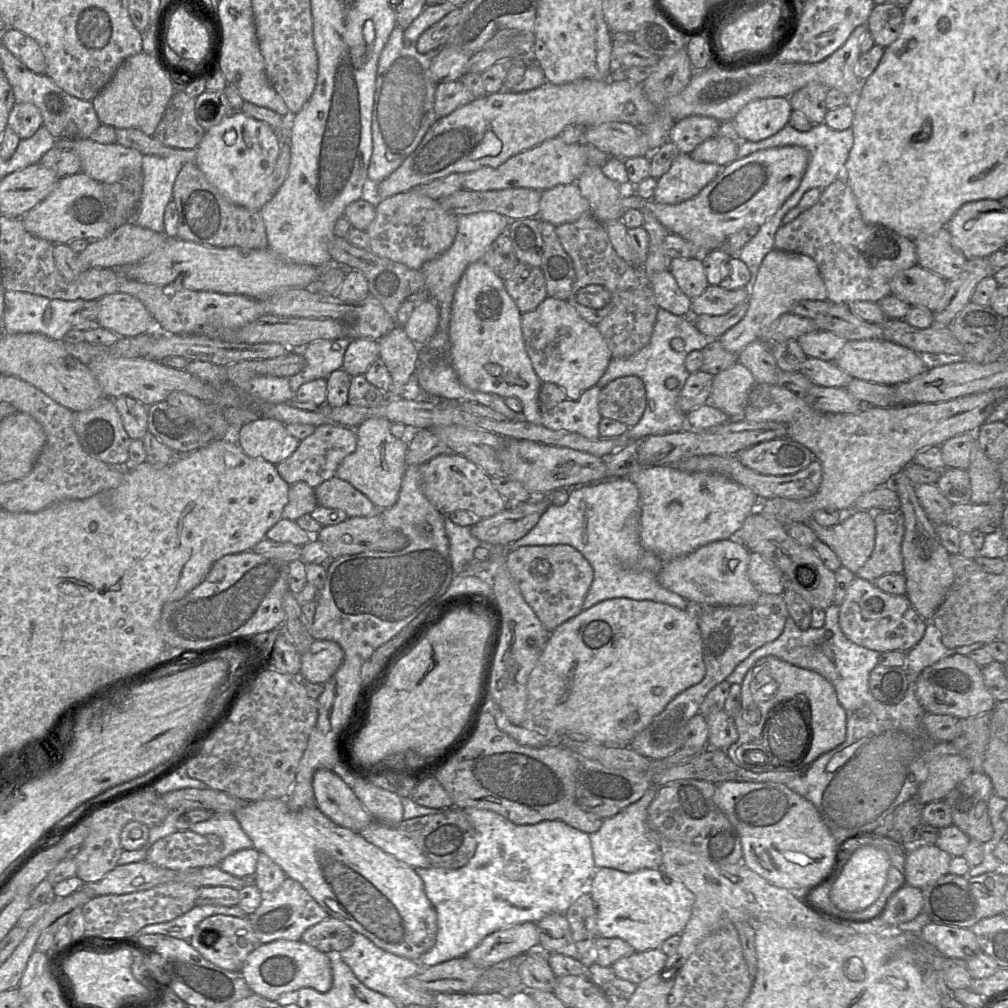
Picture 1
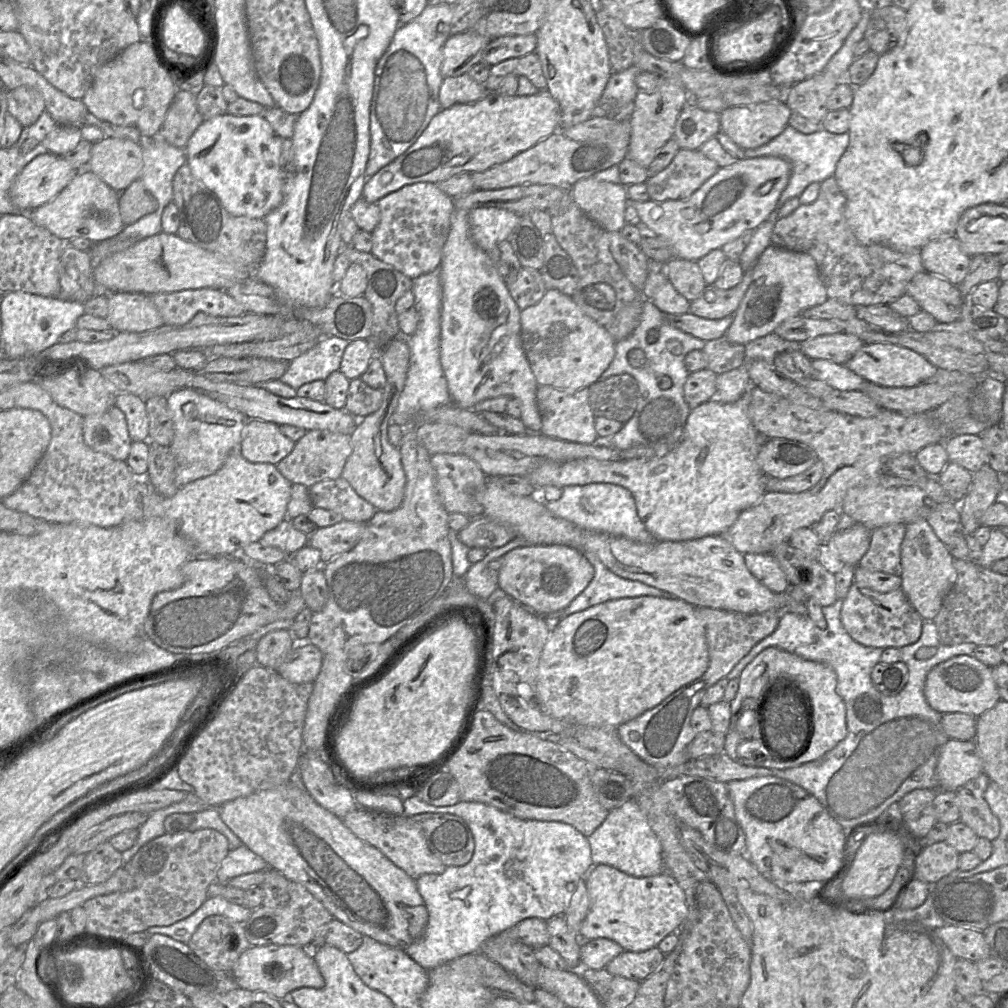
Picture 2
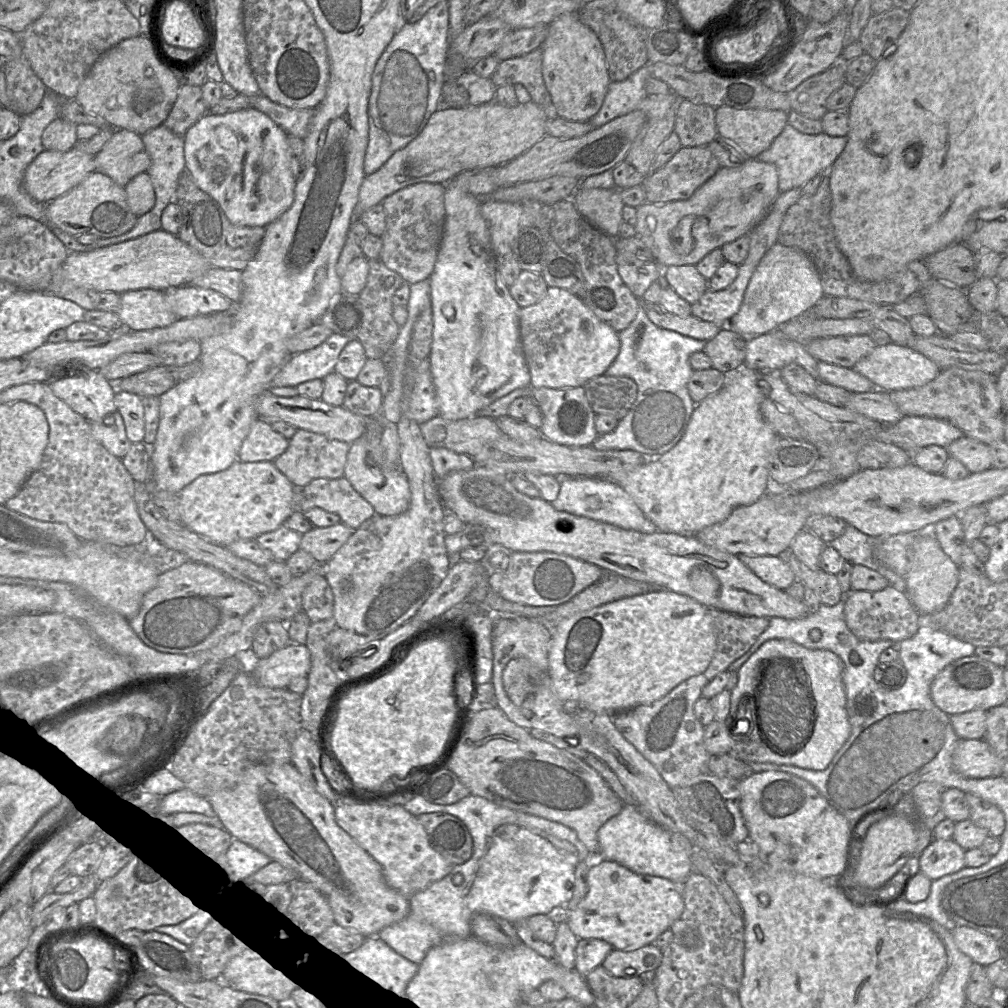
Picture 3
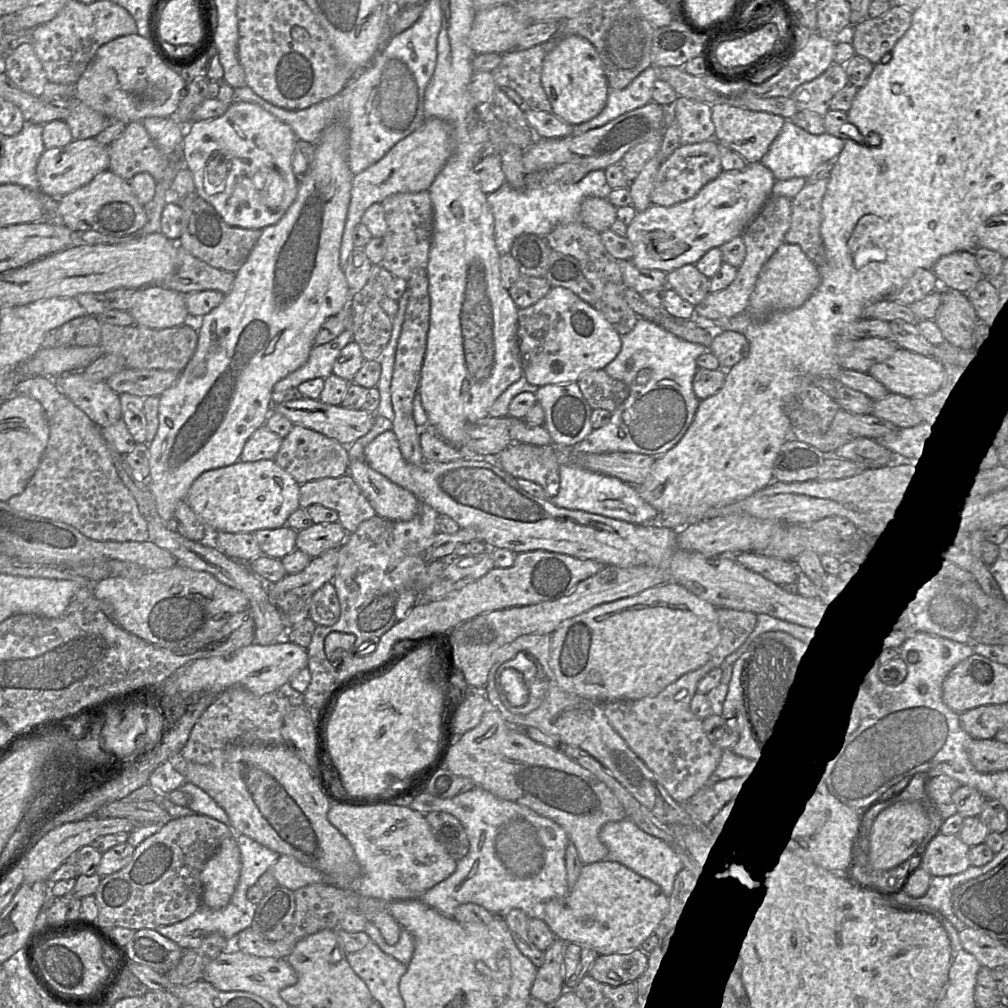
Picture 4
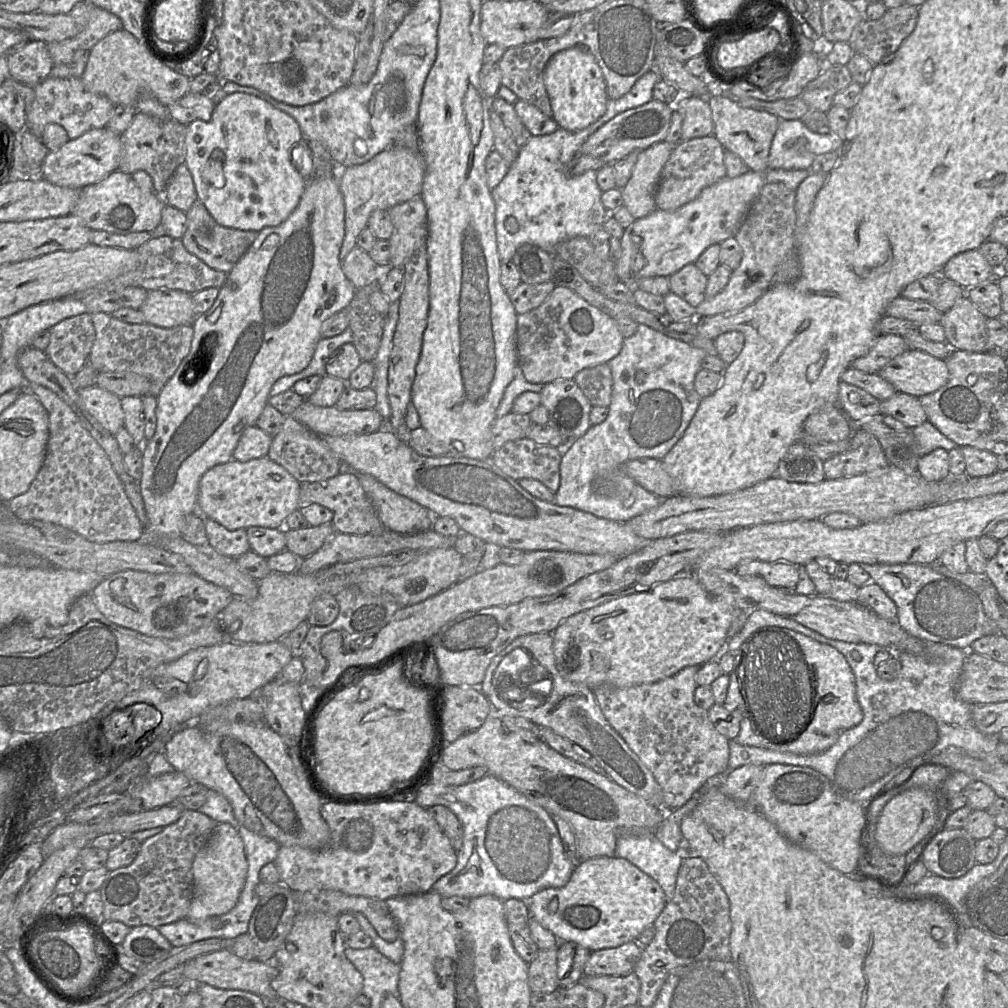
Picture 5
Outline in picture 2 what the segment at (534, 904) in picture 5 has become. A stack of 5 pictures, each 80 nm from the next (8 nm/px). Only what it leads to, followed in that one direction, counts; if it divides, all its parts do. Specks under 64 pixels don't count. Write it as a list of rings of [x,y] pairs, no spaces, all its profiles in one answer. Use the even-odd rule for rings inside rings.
[[[599,864],[587,880],[587,890],[590,908],[581,925],[582,940],[608,938],[617,942],[625,951],[643,952],[657,947],[667,935],[678,931],[688,916],[685,893],[667,871],[655,876],[634,877],[610,865]]]

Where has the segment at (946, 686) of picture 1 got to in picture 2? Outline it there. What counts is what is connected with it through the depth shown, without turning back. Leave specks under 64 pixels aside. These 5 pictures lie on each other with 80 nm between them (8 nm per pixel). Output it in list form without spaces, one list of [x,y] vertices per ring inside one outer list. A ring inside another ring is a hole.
[[[959,655],[935,666],[927,675],[924,696],[928,704],[940,714],[953,712],[979,717],[1001,699],[989,667],[970,655]]]

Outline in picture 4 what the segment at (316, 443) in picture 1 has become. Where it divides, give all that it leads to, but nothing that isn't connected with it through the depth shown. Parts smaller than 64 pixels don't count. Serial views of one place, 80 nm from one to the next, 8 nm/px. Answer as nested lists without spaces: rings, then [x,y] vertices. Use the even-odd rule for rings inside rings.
[[[293,425],[289,434],[282,438],[274,461],[301,485],[313,480],[338,478],[346,474],[350,456],[348,446],[301,425]]]

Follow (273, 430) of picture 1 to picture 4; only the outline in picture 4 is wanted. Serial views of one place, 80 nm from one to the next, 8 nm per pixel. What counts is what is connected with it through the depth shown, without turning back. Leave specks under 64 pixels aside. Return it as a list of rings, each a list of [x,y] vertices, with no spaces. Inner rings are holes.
[[[263,425],[255,430],[246,441],[239,460],[242,462],[255,462],[274,459],[281,443],[282,438]]]

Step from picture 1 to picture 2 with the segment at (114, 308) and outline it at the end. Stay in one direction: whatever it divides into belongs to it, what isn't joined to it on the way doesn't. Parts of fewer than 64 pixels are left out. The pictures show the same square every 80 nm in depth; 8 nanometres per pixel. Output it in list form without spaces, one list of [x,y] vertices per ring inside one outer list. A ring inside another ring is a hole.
[[[117,292],[108,294],[108,314],[105,319],[115,332],[142,333],[164,325],[152,298],[143,293]]]

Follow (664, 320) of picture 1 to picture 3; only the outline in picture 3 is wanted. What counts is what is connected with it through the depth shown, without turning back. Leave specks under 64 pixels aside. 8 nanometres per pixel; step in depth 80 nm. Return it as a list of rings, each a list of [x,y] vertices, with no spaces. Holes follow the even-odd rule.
[[[639,305],[637,315],[630,325],[617,333],[620,350],[604,375],[631,378],[637,385],[637,397],[626,416],[618,421],[616,428],[609,433],[598,435],[591,446],[597,450],[632,450],[644,455],[646,461],[655,460],[672,449],[687,429],[696,405],[691,399],[687,387],[693,374],[689,358],[694,352],[702,351],[707,341],[697,340],[656,326],[647,317],[642,305]]]

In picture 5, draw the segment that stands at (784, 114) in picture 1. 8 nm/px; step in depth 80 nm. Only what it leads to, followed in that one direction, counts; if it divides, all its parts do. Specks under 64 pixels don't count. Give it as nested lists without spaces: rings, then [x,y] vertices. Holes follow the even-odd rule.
[[[715,90],[707,97],[714,122],[713,135],[725,150],[738,155],[750,170],[765,172],[770,169],[768,160],[771,144],[778,129],[780,118],[767,111],[746,108],[735,102],[729,94]]]

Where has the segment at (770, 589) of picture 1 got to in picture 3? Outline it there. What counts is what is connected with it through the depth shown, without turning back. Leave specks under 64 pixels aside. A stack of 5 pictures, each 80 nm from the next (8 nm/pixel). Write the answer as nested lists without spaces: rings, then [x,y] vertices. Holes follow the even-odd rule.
[[[738,555],[739,559],[762,581],[786,590],[795,581],[795,576],[781,556]]]

